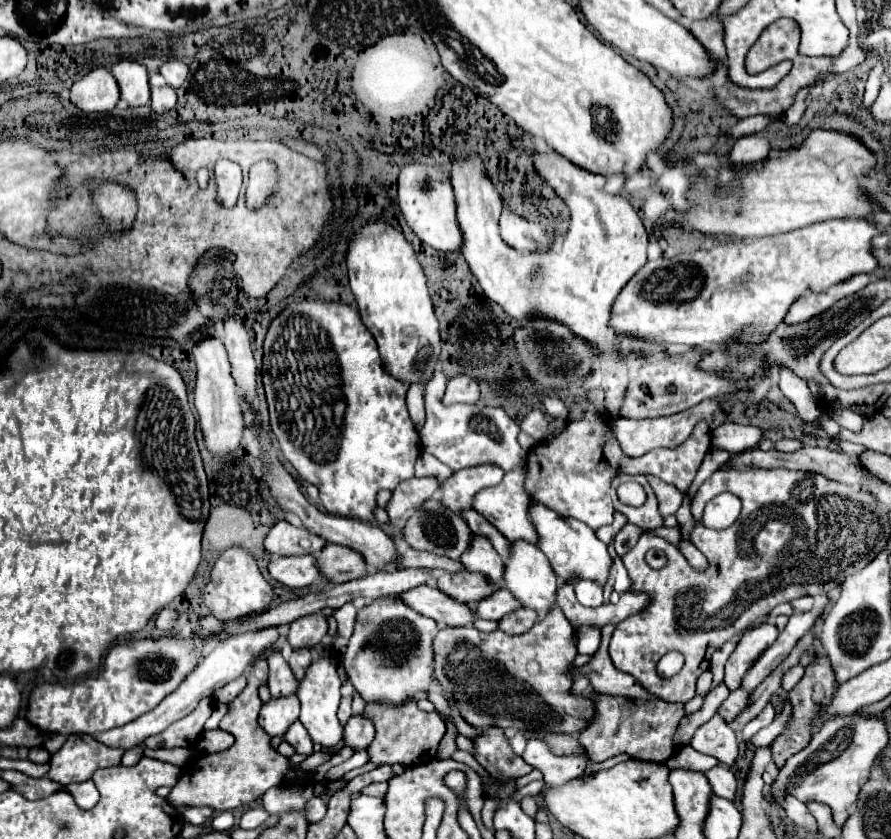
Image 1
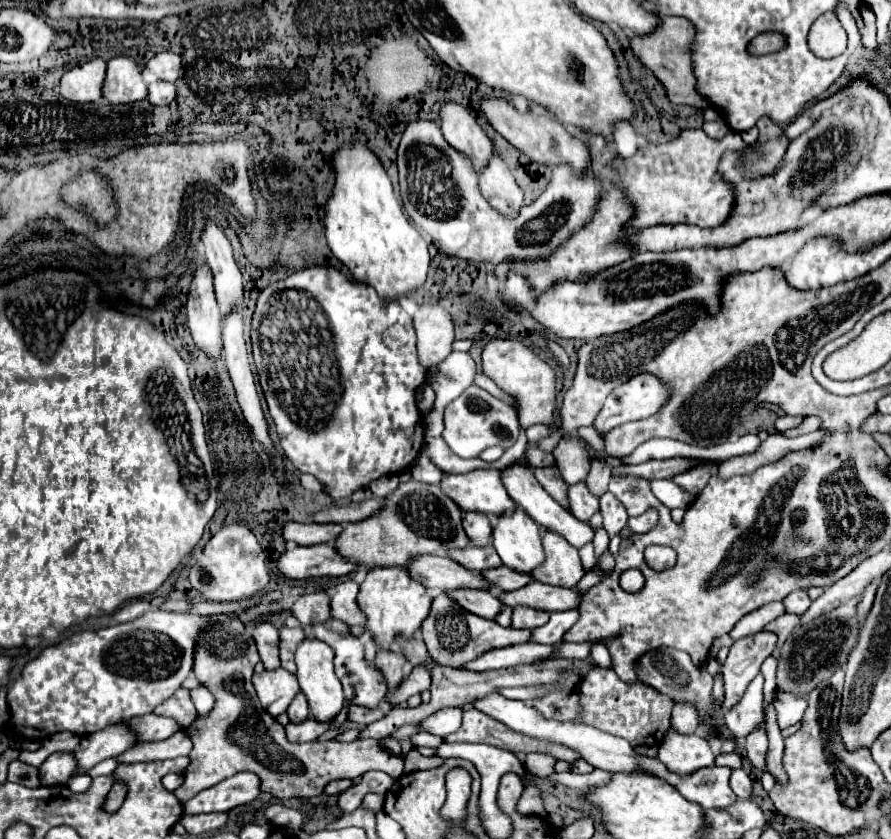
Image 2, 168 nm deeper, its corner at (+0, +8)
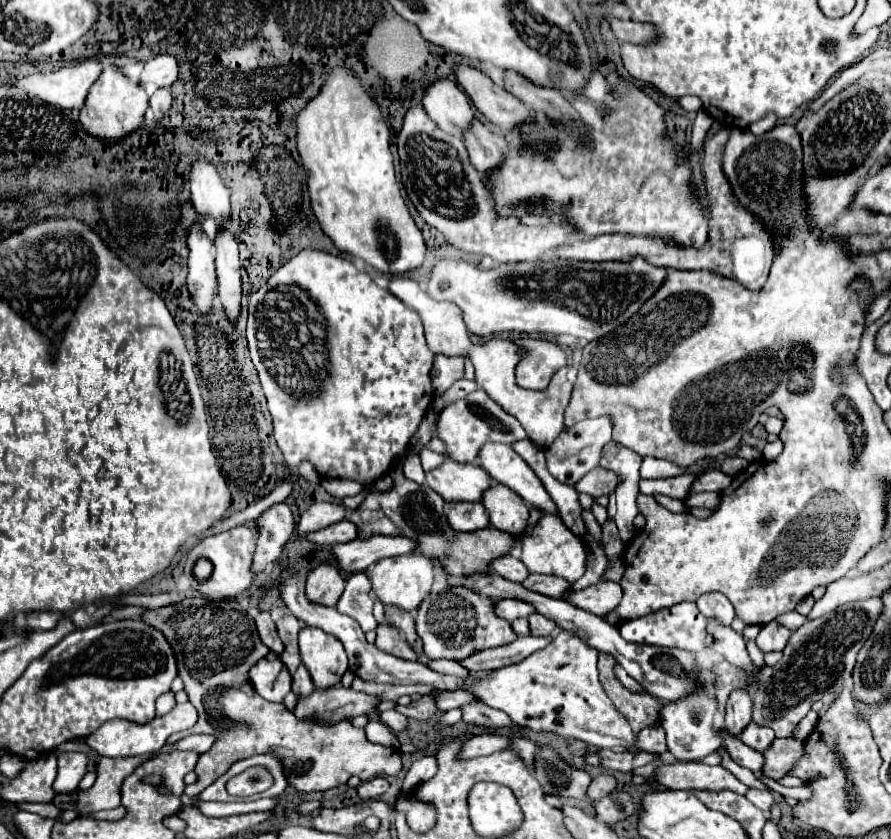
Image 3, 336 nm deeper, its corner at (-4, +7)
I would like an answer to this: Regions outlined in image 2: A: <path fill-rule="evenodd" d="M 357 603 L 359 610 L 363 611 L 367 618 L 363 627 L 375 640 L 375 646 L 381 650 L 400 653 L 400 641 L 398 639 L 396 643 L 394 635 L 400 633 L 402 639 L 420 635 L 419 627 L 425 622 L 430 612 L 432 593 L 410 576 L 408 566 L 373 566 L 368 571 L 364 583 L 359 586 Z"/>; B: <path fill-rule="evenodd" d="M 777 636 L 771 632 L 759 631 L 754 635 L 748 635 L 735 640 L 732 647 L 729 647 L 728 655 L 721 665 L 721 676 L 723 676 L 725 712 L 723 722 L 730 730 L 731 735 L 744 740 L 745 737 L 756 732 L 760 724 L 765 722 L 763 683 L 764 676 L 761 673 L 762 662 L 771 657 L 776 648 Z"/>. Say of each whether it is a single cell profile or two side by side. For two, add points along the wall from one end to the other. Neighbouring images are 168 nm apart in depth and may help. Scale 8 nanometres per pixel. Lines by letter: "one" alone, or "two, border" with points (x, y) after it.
A: one
B: two, border (760, 673), (747, 685), (738, 701), (725, 710)

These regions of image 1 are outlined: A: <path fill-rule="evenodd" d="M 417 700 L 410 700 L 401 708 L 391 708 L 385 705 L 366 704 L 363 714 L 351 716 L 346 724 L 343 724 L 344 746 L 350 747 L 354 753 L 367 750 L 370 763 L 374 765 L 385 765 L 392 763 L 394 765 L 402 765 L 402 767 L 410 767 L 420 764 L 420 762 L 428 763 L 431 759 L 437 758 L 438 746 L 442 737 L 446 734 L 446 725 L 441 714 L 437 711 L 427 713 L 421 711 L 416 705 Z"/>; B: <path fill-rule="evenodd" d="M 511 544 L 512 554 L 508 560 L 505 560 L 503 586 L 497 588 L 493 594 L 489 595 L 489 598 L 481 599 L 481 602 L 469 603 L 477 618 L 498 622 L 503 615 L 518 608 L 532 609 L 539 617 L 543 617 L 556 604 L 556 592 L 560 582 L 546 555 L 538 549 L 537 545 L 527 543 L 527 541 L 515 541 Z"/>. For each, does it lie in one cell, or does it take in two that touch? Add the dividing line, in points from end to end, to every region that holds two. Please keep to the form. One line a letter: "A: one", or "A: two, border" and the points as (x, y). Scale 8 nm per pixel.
A: two, border (362, 715), (370, 721), (374, 730), (373, 739), (366, 747), (367, 749)
B: two, border (502, 587), (510, 593), (521, 607)

